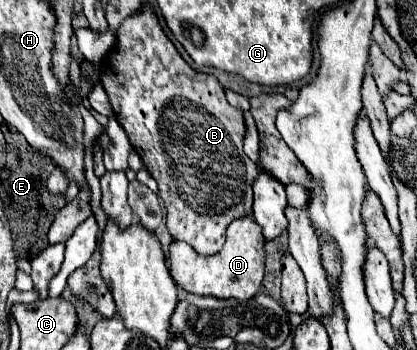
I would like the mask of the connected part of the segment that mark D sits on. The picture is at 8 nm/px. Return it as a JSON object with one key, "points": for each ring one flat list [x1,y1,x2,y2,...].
{"points":[[251,217,235,219,227,227,227,241,223,249,215,255,197,255,197,251,189,249,187,243,173,241,171,243,171,259,169,269,177,287,193,295,217,297,217,299,251,299,263,285,265,273,265,239,261,239,261,227,253,223]]}

